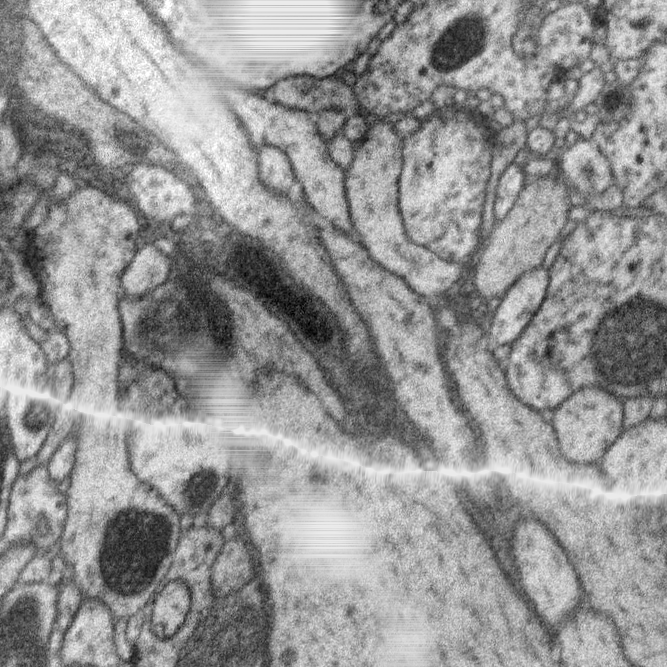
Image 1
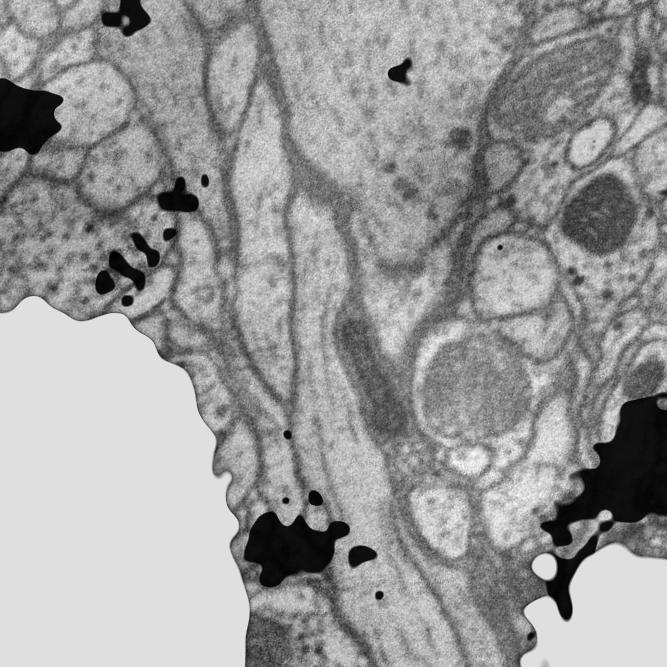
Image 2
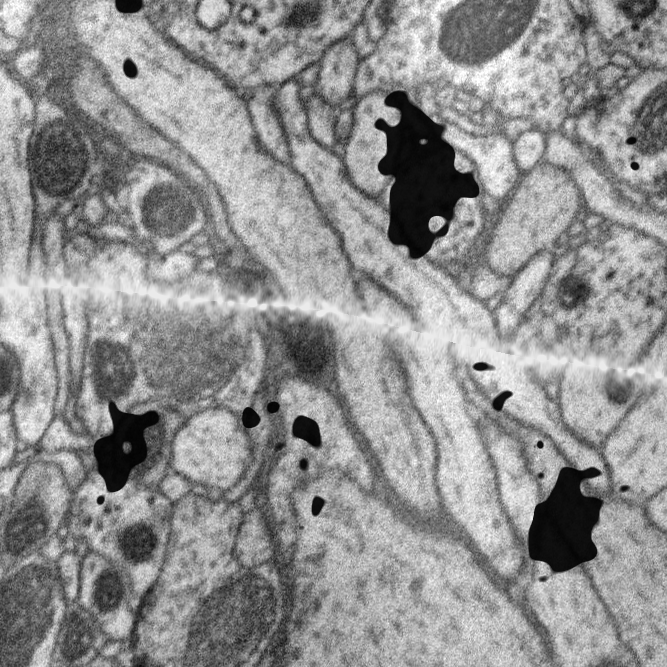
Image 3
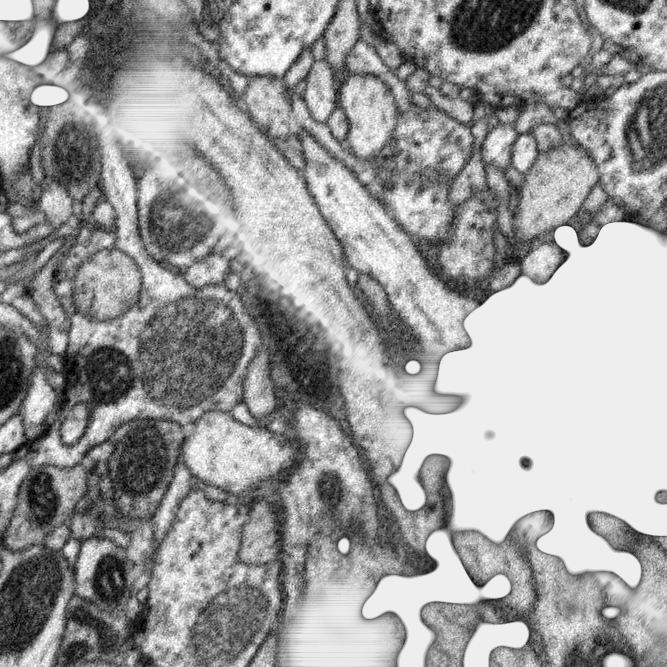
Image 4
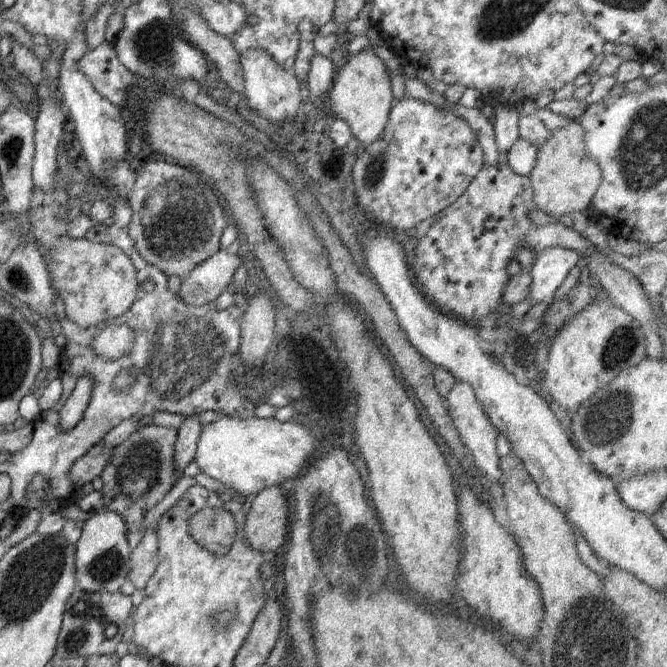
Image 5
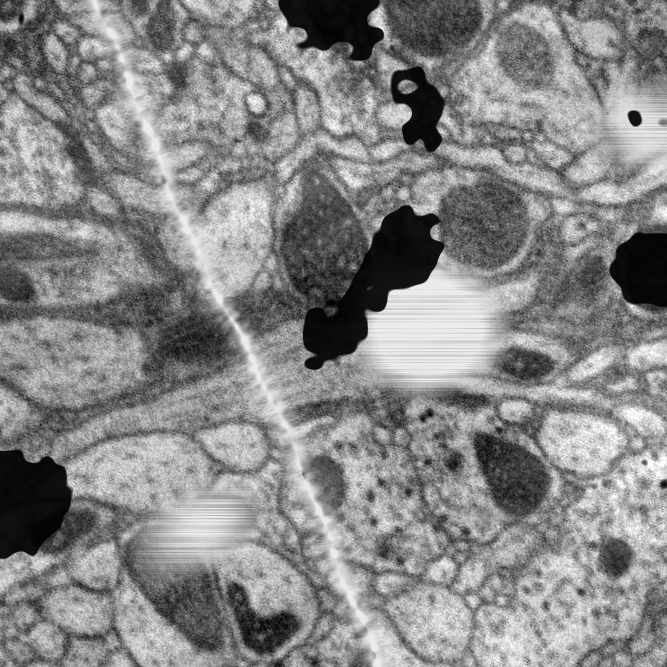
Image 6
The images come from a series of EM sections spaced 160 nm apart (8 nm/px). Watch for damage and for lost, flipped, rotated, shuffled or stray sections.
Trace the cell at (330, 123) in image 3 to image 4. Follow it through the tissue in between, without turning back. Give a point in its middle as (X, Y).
(320, 91)

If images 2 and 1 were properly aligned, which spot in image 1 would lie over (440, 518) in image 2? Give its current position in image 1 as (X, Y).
(161, 199)

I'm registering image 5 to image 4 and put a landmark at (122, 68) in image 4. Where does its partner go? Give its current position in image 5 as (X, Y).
(127, 72)

